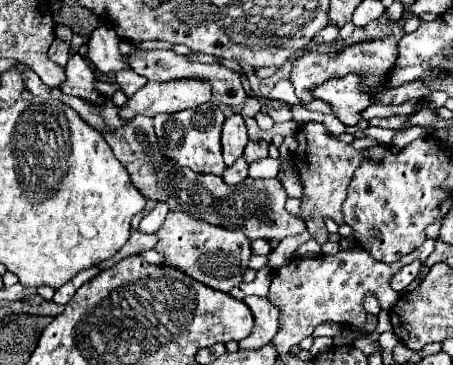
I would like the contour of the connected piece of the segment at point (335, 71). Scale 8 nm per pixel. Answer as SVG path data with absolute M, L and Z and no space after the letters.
M385 35L381 41L355 43L355 45L349 45L349 47L343 47L337 53L305 51L301 57L295 57L291 61L293 69L291 69L289 81L293 83L295 93L301 99L301 103L311 103L315 99L313 89L317 85L323 85L325 81L335 79L335 77L345 77L349 73L355 73L355 75L361 77L363 89L367 93L371 93L371 97L375 97L375 101L379 105L401 105L401 103L407 103L407 101L427 97L431 93L431 87L425 81L411 81L411 83L405 83L401 87L387 87L389 73L393 71L395 61L397 61L397 39L395 39L395 35Z

